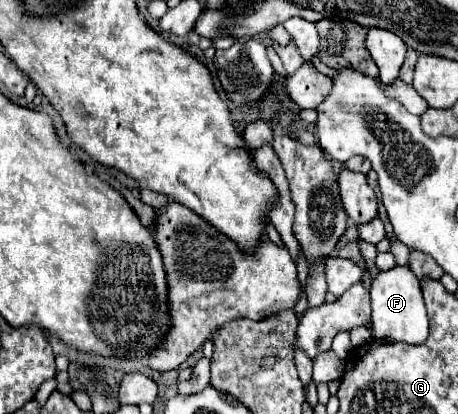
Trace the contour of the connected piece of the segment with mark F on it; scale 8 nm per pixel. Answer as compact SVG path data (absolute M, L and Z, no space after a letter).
M409 265L405 267L395 267L391 271L379 273L373 279L371 285L371 317L373 317L373 329L375 329L375 339L393 343L425 343L429 335L429 321L427 321L427 311L425 303L421 297L421 287L419 279L411 271Z

